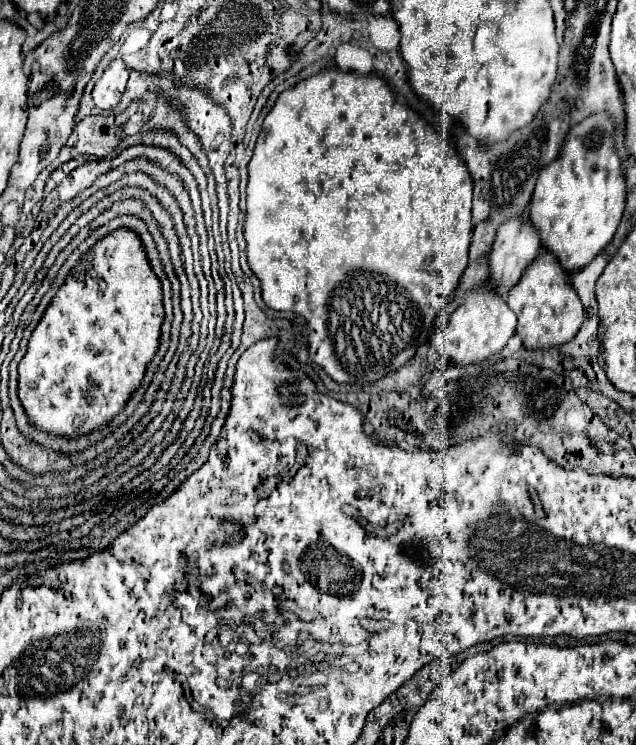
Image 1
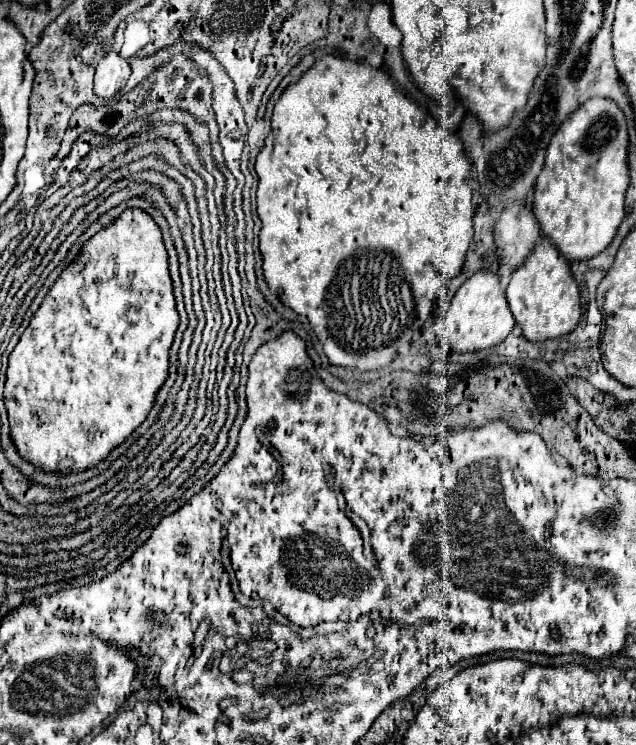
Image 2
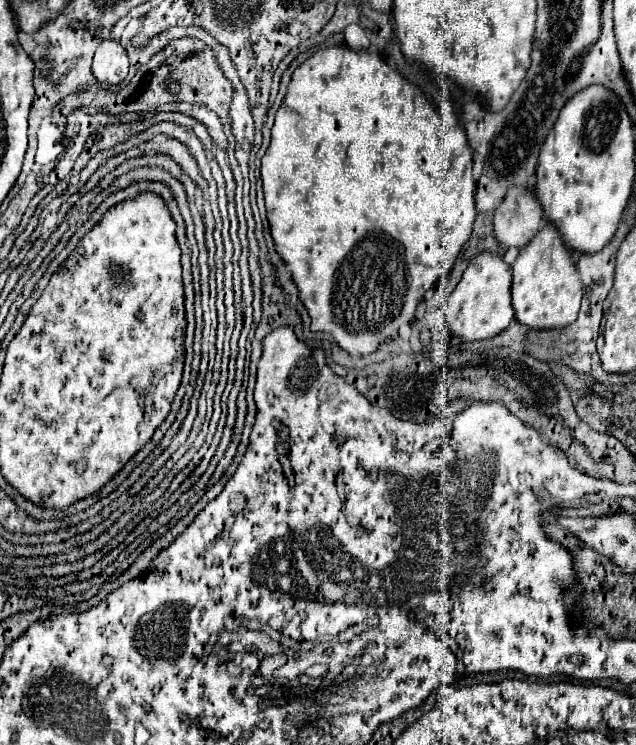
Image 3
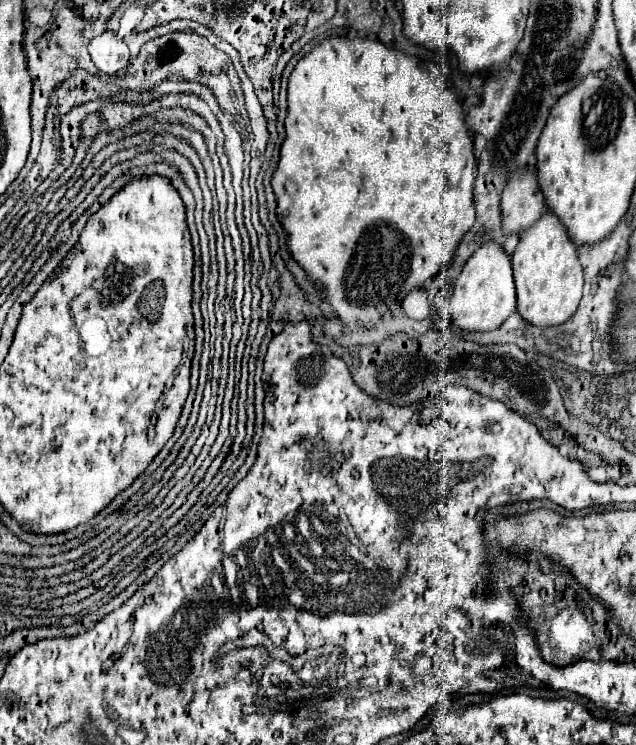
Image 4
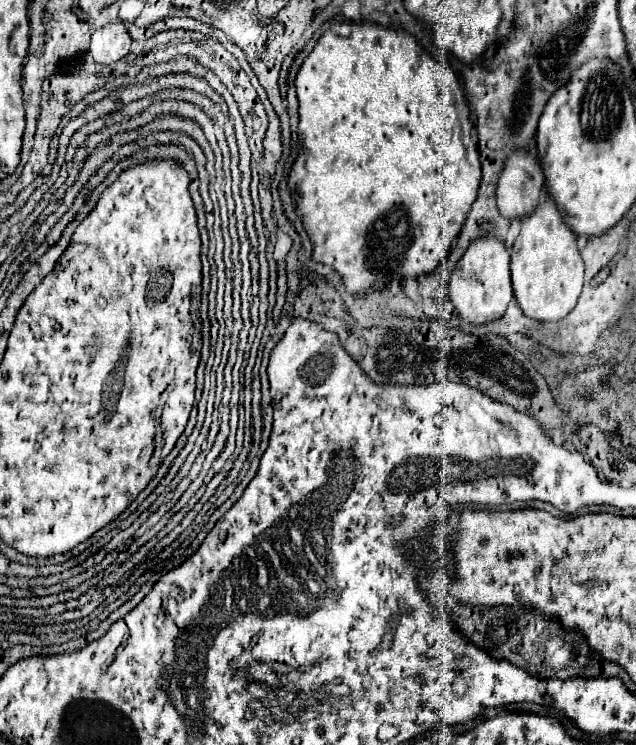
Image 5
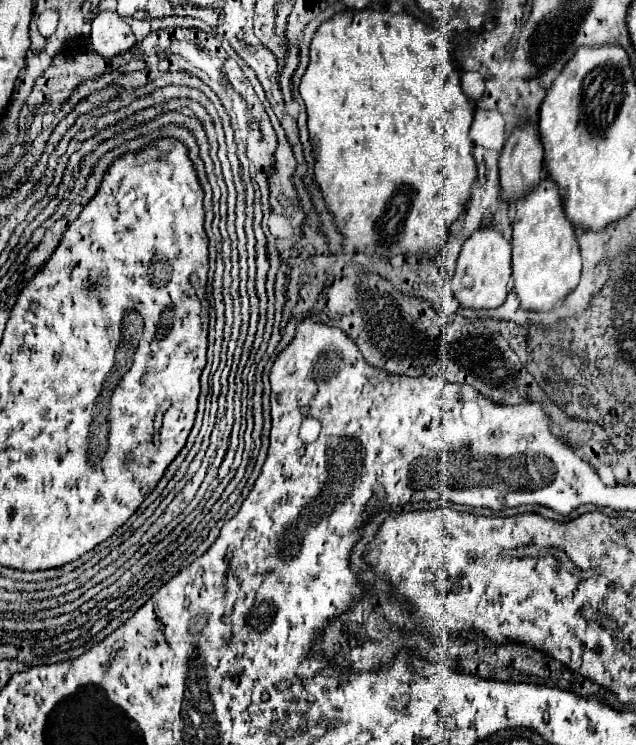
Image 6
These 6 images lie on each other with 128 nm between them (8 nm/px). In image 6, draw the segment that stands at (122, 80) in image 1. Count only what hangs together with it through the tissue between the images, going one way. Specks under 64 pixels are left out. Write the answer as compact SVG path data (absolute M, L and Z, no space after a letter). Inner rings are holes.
M100 12L92 20L92 50L102 58L114 58L136 44L132 28L116 12Z

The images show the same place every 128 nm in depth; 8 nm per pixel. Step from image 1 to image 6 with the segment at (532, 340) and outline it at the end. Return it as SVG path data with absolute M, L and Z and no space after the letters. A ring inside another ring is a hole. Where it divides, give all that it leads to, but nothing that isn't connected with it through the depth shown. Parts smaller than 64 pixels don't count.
M542 180L530 196L516 202L512 228L512 280L520 306L532 312L550 312L556 302L562 302L578 286L582 270L574 226L564 216L562 200L552 180Z

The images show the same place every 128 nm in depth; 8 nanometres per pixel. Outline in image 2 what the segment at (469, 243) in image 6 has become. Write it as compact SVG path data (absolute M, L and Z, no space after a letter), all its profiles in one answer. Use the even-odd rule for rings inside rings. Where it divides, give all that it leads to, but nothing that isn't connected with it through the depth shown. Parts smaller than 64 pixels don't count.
M480 270L472 278L468 278L468 282L464 282L452 298L452 306L444 322L444 336L448 338L448 348L452 352L476 352L500 344L512 332L516 322L508 308L506 294L500 288L498 274Z

